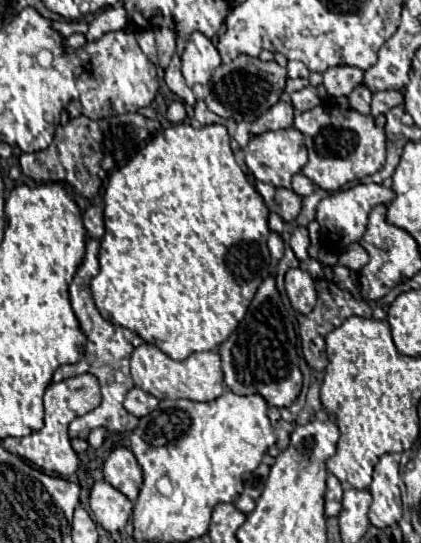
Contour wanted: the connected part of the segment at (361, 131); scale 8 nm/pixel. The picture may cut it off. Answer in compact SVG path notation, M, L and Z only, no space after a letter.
M319 105L315 109L295 113L295 129L305 135L309 163L303 173L325 191L339 191L351 181L361 181L385 165L387 137L385 129L375 125L373 115L361 115L355 109L341 109L339 105Z

